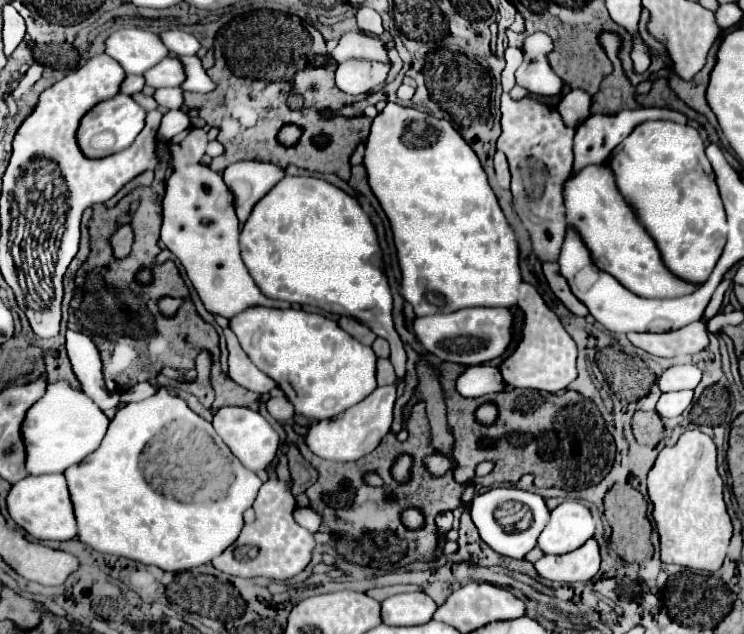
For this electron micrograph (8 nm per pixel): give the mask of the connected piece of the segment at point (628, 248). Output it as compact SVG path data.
M609 164L585 166L575 176L569 176L567 184L563 184L563 206L567 228L579 232L595 266L617 278L633 294L643 298L675 298L699 288L679 280L663 266L653 238L619 192Z

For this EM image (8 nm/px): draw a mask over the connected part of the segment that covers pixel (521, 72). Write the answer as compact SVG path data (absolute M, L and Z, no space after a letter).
M541 32L529 36L523 46L523 64L517 68L517 86L525 88L529 94L555 96L561 92L564 82L551 70L547 54L553 44Z

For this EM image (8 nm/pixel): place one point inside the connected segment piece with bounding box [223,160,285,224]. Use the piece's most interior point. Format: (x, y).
(248, 180)

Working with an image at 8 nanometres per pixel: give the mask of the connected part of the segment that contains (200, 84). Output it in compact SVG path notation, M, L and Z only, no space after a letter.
M183 56L179 58L183 62L183 70L187 70L187 78L183 80L183 90L191 92L211 92L215 88L215 82L205 74L205 68L201 66L201 60L197 56Z

